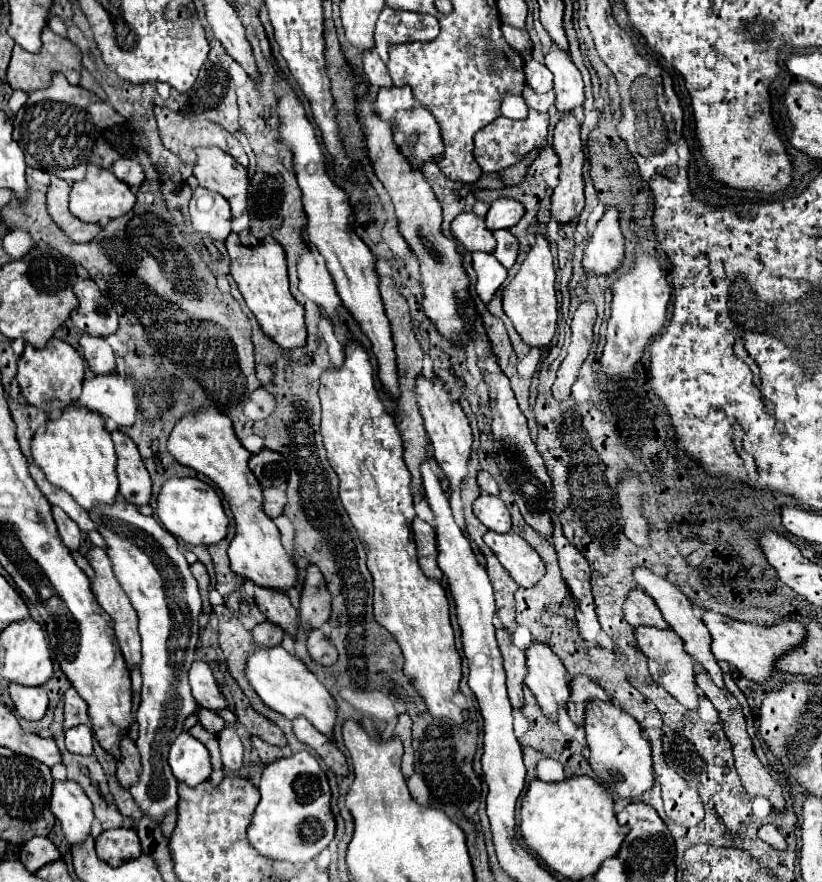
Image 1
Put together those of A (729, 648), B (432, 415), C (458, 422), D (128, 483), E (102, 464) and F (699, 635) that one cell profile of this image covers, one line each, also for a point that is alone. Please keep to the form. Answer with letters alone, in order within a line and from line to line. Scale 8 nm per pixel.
A
B C
D
E
F

